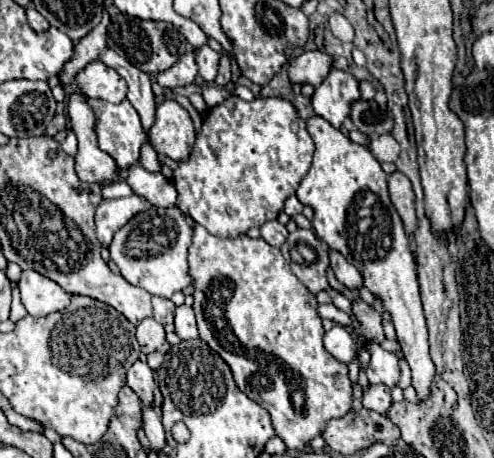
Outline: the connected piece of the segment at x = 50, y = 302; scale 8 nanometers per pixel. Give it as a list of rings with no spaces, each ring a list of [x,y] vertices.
[[[23,270],[17,288],[23,306],[31,316],[47,316],[55,310],[63,310],[69,302],[69,294],[59,284],[35,270]]]

